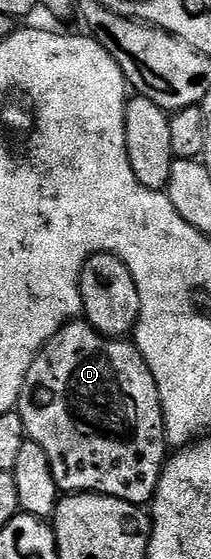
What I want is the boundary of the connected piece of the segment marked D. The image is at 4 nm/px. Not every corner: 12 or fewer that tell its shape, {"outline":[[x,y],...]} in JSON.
{"outline":[[72,321],[17,410],[60,492],[150,504],[169,458],[143,352]]}

